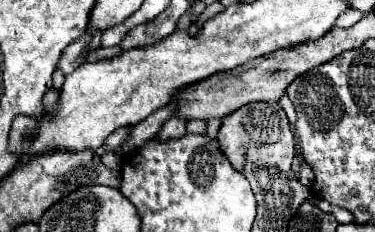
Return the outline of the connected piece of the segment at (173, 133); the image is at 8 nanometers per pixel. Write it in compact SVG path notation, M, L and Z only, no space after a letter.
M172 117L172 119L168 119L164 125L162 125L162 129L160 129L160 133L154 137L154 139L158 139L158 141L170 141L170 139L178 139L178 137L182 137L184 135L184 129L186 129L186 121L178 121L176 117Z

